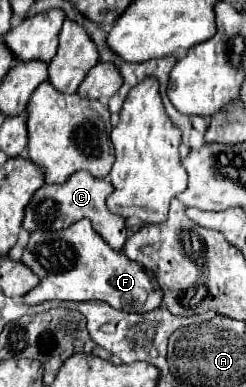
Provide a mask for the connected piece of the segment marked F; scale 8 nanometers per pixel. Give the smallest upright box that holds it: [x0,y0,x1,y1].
[21,218,161,312]

